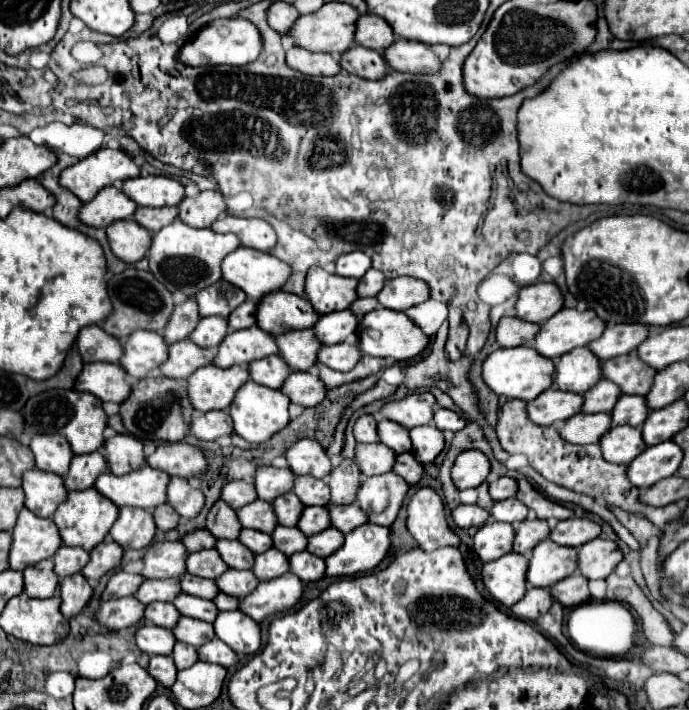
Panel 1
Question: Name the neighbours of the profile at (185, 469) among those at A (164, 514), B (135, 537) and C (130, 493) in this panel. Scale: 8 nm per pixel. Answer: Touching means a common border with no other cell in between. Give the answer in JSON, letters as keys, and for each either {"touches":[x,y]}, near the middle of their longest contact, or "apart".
{"A":"apart","B":"apart","C":{"touches":[159,468]}}

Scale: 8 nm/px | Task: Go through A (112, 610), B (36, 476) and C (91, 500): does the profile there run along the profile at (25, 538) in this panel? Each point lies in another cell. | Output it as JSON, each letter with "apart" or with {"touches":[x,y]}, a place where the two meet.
{"A":"apart","B":{"touches":[35,513]},"C":{"touches":[58,530]}}

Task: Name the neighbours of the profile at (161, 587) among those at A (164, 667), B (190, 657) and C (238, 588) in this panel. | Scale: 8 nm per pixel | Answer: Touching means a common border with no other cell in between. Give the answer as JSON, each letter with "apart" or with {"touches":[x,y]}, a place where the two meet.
{"A":"apart","B":"apart","C":"apart"}

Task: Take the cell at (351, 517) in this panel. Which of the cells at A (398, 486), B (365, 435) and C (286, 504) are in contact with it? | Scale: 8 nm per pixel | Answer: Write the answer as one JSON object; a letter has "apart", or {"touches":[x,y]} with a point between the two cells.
{"A":{"touches":[362,510]},"B":"apart","C":"apart"}

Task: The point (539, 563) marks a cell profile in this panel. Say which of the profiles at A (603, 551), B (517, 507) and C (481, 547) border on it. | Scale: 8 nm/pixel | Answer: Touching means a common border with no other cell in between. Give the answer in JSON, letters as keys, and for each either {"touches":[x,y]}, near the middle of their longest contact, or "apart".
{"A":{"touches":[577,559]},"B":"apart","C":"apart"}

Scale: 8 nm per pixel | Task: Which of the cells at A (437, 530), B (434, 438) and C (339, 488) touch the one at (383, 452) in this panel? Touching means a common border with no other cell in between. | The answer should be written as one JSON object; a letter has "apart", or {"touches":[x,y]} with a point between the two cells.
{"A":"apart","B":"apart","C":{"touches":[358,467]}}

